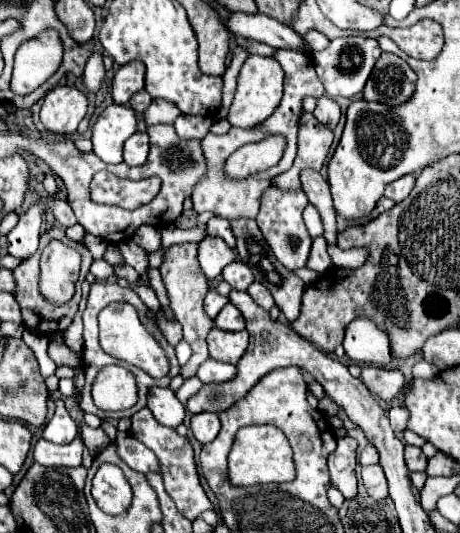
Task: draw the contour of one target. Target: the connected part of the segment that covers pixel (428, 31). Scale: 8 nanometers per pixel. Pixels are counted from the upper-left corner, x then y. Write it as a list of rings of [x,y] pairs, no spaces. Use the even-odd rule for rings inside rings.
[[[422,19],[415,25],[406,28],[390,28],[382,25],[363,35],[369,37],[390,37],[401,51],[415,59],[435,59],[443,47],[441,25],[431,19]]]

